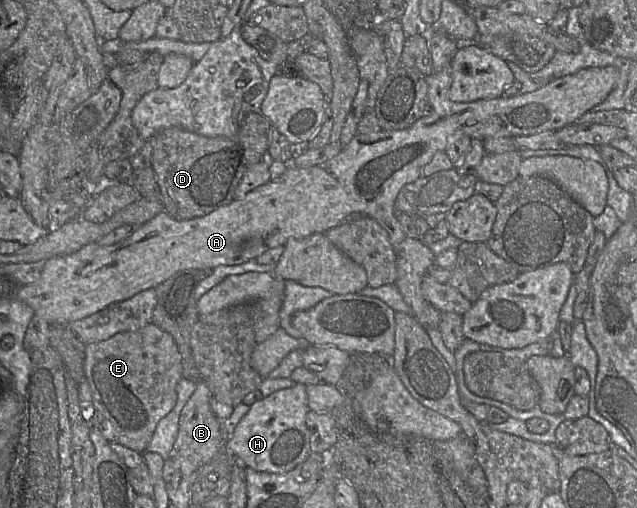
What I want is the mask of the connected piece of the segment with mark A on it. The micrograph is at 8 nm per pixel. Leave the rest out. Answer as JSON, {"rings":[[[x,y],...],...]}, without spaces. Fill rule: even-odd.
{"rings":[[[451,65],[437,73],[432,73],[427,78],[431,113],[418,119],[410,127],[400,130],[381,130],[370,134],[357,133],[332,159],[307,168],[290,165],[277,179],[270,180],[248,192],[244,198],[234,199],[207,215],[177,220],[164,210],[151,220],[137,226],[129,237],[118,243],[101,246],[93,242],[86,244],[75,253],[54,256],[44,261],[43,270],[37,281],[18,286],[16,297],[49,323],[72,323],[103,310],[110,304],[127,300],[143,290],[155,288],[180,271],[240,265],[256,259],[270,249],[284,246],[289,238],[303,239],[316,233],[326,233],[358,215],[375,219],[387,231],[396,251],[398,245],[407,237],[395,210],[398,193],[406,184],[422,177],[425,165],[437,152],[445,151],[450,140],[463,135],[482,141],[486,137],[529,136],[548,130],[557,131],[577,123],[583,114],[602,103],[615,88],[619,79],[619,70],[614,66],[584,68],[574,74],[554,79],[532,92],[472,102],[453,102],[449,99],[452,83]]]}

